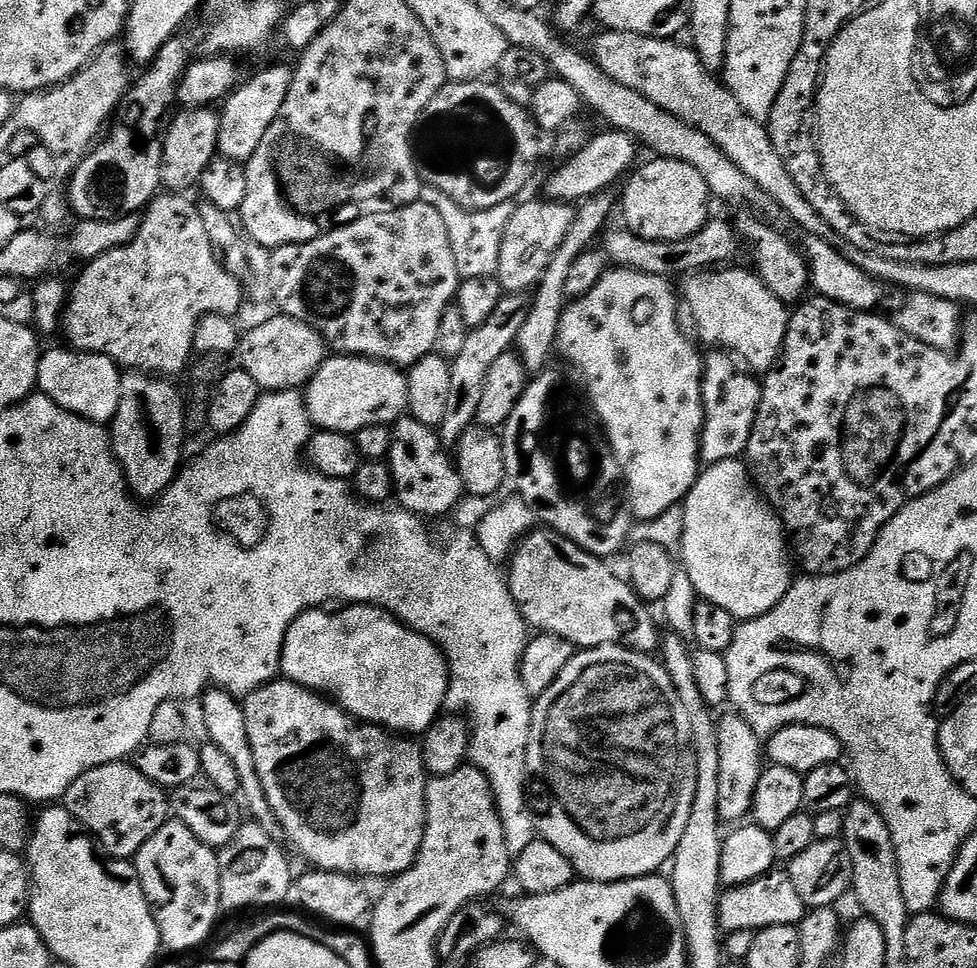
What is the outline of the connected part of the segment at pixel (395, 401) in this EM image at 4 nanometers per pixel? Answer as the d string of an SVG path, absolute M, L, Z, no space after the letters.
M332 354L325 359L314 378L308 381L303 398L308 408L308 417L319 431L355 434L370 426L391 426L405 415L408 406L408 378L401 369L393 367L392 364L383 364L380 360Z

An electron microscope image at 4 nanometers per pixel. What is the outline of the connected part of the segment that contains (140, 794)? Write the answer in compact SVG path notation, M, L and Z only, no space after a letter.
M132 762L90 768L68 787L62 804L84 831L95 837L99 847L117 860L135 857L141 846L170 819L169 793L150 782L150 778L139 772Z

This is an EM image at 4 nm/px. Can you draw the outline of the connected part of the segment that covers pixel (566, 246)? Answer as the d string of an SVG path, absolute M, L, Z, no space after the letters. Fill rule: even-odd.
M611 191L600 192L597 196L591 196L590 199L583 201L575 209L576 217L574 222L570 222L570 230L566 230L566 238L562 238L562 246L558 246L550 266L542 274L540 283L534 289L534 295L528 305L526 322L522 322L522 330L514 345L528 374L541 373L549 367L548 359L551 358L552 352L554 356L554 349L558 344L560 316L566 307L566 277L570 266L574 266L574 262L578 262L582 253L589 251L595 245L592 243L595 242L596 235L601 231L600 236L609 227L607 224L608 215L612 212L612 195Z

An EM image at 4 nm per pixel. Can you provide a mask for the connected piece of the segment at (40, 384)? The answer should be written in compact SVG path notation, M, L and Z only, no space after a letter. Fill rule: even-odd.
M72 348L48 349L41 355L36 375L37 389L60 409L95 424L109 425L117 414L121 396L122 372L119 365L96 352L78 352Z

